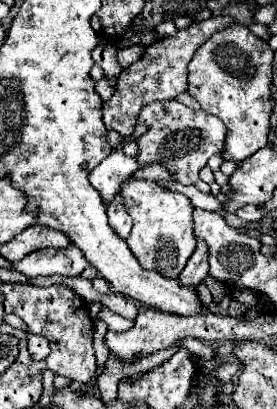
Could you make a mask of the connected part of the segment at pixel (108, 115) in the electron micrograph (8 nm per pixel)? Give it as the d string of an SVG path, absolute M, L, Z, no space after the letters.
M212 16L202 22L194 22L192 26L178 30L174 36L166 36L156 40L152 46L144 50L144 56L124 68L118 76L116 92L108 102L102 104L102 122L108 130L118 132L122 138L130 138L136 126L136 120L140 116L142 106L156 102L156 100L172 100L178 94L186 92L188 88L188 64L196 52L198 46L202 46L216 30L232 24L234 20L230 16Z

